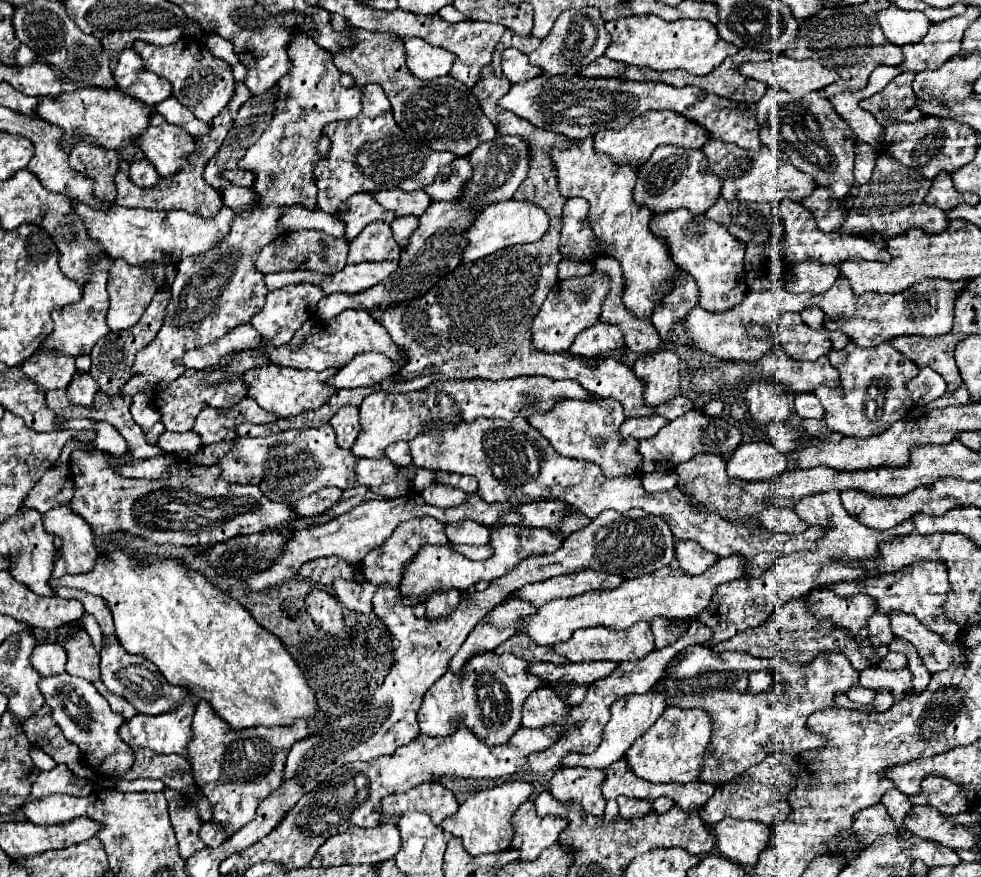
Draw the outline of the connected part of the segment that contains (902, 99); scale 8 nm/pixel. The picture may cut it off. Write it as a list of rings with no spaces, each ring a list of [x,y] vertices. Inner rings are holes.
[[[901,73],[883,91],[863,99],[861,107],[869,111],[883,127],[893,123],[919,123],[925,119],[925,113],[917,107],[917,97],[911,83],[913,73]]]

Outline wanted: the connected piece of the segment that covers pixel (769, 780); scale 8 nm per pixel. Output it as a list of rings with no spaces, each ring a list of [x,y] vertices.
[[[771,753],[769,757],[765,757],[763,763],[749,768],[741,777],[717,787],[715,795],[701,807],[701,819],[711,825],[719,823],[725,817],[761,821],[765,825],[773,825],[776,821],[785,820],[791,813],[791,808],[786,807],[787,793],[795,787],[797,775],[799,775],[799,763],[793,755]]]

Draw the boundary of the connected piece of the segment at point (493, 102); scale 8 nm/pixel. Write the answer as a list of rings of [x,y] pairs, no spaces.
[[[507,29],[505,33],[503,33],[503,37],[499,39],[499,43],[497,43],[497,47],[495,47],[495,51],[493,51],[493,61],[491,61],[491,65],[489,67],[485,67],[485,75],[481,75],[481,79],[479,79],[479,83],[475,83],[475,87],[471,89],[473,91],[473,95],[479,99],[479,105],[481,105],[481,109],[483,109],[483,113],[489,117],[489,121],[497,127],[497,131],[499,133],[513,133],[513,135],[521,135],[521,137],[525,137],[525,139],[529,139],[529,154],[531,155],[531,167],[529,167],[529,175],[527,175],[527,179],[525,179],[525,183],[521,183],[521,187],[515,191],[515,199],[529,199],[529,203],[535,203],[535,205],[539,205],[541,209],[545,209],[547,211],[547,215],[549,215],[549,219],[551,219],[551,225],[549,225],[549,231],[541,237],[541,241],[535,241],[535,243],[531,243],[531,245],[513,245],[513,247],[509,247],[509,249],[501,249],[501,251],[495,251],[493,255],[487,255],[487,257],[483,257],[483,259],[479,259],[479,261],[473,261],[473,263],[461,263],[455,271],[451,271],[447,277],[443,277],[443,279],[439,279],[437,283],[435,283],[435,287],[431,287],[425,295],[421,295],[421,297],[417,297],[417,299],[411,299],[411,301],[403,301],[403,303],[393,303],[391,307],[387,307],[387,309],[371,309],[369,311],[369,315],[373,317],[373,319],[377,319],[385,329],[387,329],[387,333],[391,335],[391,339],[407,353],[407,367],[403,367],[399,373],[401,373],[401,379],[399,381],[393,381],[393,379],[385,379],[385,381],[381,381],[381,383],[377,383],[375,387],[359,387],[359,389],[341,389],[341,391],[337,391],[325,405],[321,405],[319,409],[315,409],[315,411],[309,411],[309,413],[303,413],[303,415],[295,415],[295,417],[289,417],[289,419],[277,419],[277,421],[273,421],[273,423],[267,423],[267,425],[249,425],[249,423],[243,423],[241,427],[239,427],[239,435],[243,435],[243,437],[267,437],[267,435],[273,435],[273,433],[279,433],[279,431],[285,431],[285,429],[307,429],[307,427],[319,427],[319,425],[323,425],[323,423],[329,423],[329,419],[337,413],[337,409],[341,409],[343,405],[361,405],[361,401],[367,397],[367,395],[371,395],[373,391],[385,391],[385,389],[389,389],[389,387],[393,387],[393,385],[397,385],[397,383],[403,383],[403,381],[407,381],[407,379],[417,379],[417,377],[427,377],[427,385],[429,383],[433,383],[433,381],[437,381],[437,379],[463,379],[463,377],[483,377],[483,379],[503,379],[503,377],[521,377],[521,375],[545,375],[545,377],[553,377],[553,379],[571,379],[571,381],[577,381],[579,385],[583,385],[587,391],[591,391],[591,393],[595,393],[595,395],[599,395],[599,397],[611,397],[611,399],[615,399],[615,401],[619,401],[621,405],[623,405],[623,411],[625,411],[625,417],[629,419],[629,417],[645,417],[645,415],[653,415],[655,413],[655,409],[651,409],[651,407],[645,407],[645,403],[641,403],[641,391],[643,391],[643,383],[633,375],[633,371],[625,365],[625,363],[621,363],[621,361],[615,361],[615,359],[603,359],[601,363],[599,361],[593,361],[593,359],[583,359],[583,357],[573,357],[573,355],[565,355],[565,353],[541,353],[541,351],[529,351],[529,327],[531,327],[531,321],[533,321],[533,315],[537,315],[537,311],[539,311],[539,307],[541,307],[541,303],[545,301],[545,297],[547,297],[547,293],[553,289],[553,285],[559,281],[557,279],[557,265],[561,263],[561,253],[559,253],[559,237],[561,237],[561,225],[563,225],[563,207],[565,207],[565,203],[567,203],[567,199],[561,195],[561,191],[559,191],[559,183],[557,183],[557,171],[555,171],[555,165],[553,165],[553,161],[551,161],[549,155],[541,155],[541,154],[549,154],[552,149],[567,149],[571,143],[575,143],[573,139],[567,139],[565,135],[561,133],[553,133],[550,131],[546,131],[544,129],[539,129],[539,127],[535,127],[535,125],[531,125],[527,119],[521,119],[521,117],[517,117],[517,115],[513,115],[513,113],[509,113],[509,111],[505,111],[505,109],[501,109],[499,105],[497,105],[497,99],[499,99],[499,95],[505,95],[507,91],[509,91],[509,87],[511,87],[511,83],[505,79],[505,75],[503,75],[503,71],[501,71],[501,53],[507,49],[507,47],[513,47],[515,43],[529,43],[529,53],[533,51],[533,49],[537,49],[539,47],[539,39],[537,37],[533,37],[533,35],[527,35],[527,37],[519,37],[515,31],[511,31],[511,29]]]

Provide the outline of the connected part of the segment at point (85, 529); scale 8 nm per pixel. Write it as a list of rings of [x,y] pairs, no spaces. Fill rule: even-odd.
[[[61,505],[43,515],[43,525],[49,533],[63,539],[63,551],[59,553],[51,573],[53,579],[59,579],[65,573],[73,575],[93,571],[99,551],[93,543],[93,533],[85,519],[69,511],[69,505]]]

